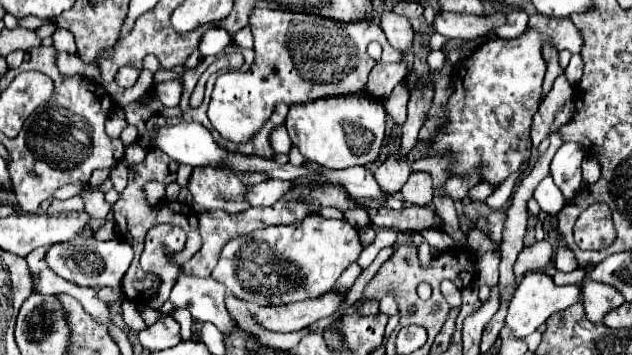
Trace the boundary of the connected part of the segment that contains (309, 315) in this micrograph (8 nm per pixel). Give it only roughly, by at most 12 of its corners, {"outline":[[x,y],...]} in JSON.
{"outline":[[330,289],[288,305],[262,307],[254,319],[290,333],[332,317],[346,293]]}

